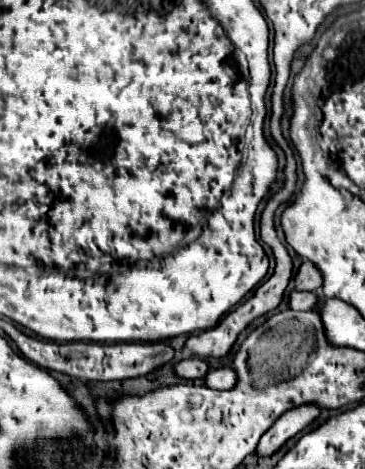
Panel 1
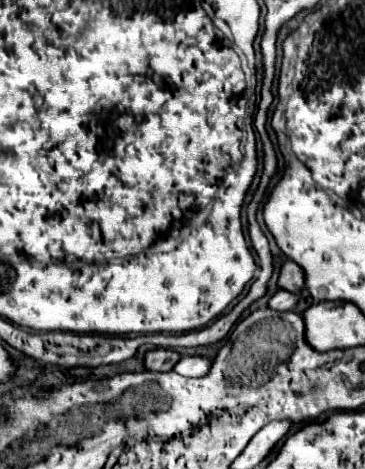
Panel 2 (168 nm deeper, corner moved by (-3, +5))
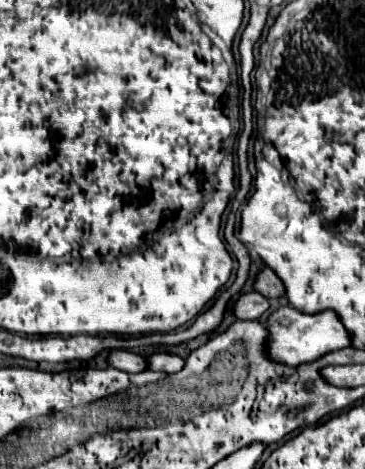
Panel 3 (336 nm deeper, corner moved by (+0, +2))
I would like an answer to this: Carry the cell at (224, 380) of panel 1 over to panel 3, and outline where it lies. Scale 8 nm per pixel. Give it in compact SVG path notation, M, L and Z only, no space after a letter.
M153 353L147 357L151 371L163 371L163 373L177 373L183 367L183 359L171 353Z

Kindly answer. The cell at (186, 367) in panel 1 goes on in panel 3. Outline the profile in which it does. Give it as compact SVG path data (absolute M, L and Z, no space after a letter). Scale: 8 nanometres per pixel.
M121 349L109 351L107 363L111 367L115 367L115 369L125 371L125 373L139 373L139 371L147 369L147 363L145 363L145 359L141 355L135 355L135 353L129 353L129 351L121 351Z

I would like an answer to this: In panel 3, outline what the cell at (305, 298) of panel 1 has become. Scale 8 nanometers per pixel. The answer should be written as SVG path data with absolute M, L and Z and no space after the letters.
M257 291L239 295L239 299L233 303L233 315L241 321L255 321L269 309L269 301L259 295Z

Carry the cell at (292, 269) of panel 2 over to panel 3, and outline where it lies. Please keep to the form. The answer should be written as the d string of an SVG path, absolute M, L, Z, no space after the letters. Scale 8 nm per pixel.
M265 267L265 269L255 277L255 285L253 285L253 289L259 291L259 293L261 293L263 297L267 297L267 299L281 297L281 295L285 293L281 279L279 279L269 267Z

